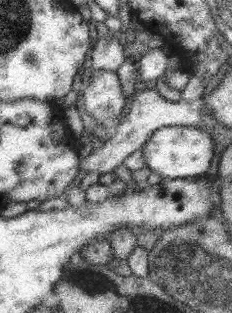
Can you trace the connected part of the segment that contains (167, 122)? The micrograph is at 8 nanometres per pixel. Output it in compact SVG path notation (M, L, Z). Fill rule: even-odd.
M139 87L131 100L129 112L127 112L123 121L112 129L109 139L103 142L102 146L92 149L81 160L77 170L83 169L85 170L85 174L88 172L97 172L100 175L112 172L114 168L117 168L135 150L143 149L145 142L149 140L151 134L157 128L168 126L198 126L198 122L201 120L201 105L202 101L200 99L191 102L183 100L168 101L161 97L154 88L144 89Z

